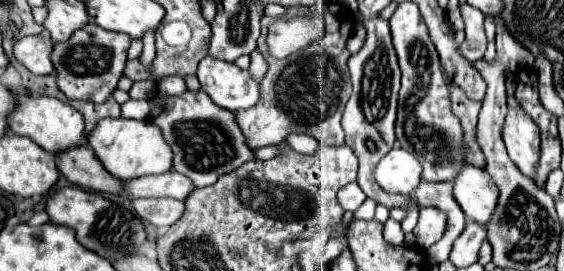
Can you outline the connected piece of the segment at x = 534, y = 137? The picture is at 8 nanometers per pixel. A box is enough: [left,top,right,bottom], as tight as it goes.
[504,109,540,181]

